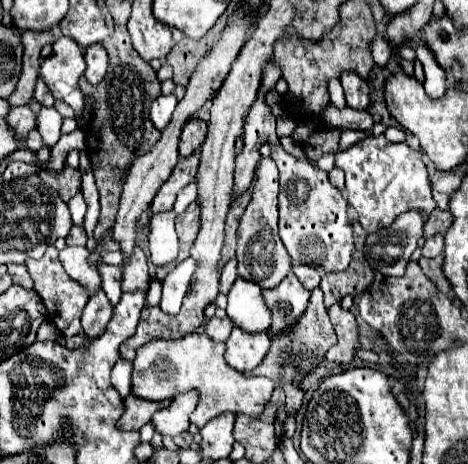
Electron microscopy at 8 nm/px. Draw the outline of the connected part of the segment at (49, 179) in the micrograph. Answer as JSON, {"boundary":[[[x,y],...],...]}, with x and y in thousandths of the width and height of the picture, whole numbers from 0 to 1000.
{"boundary":[[[141,358],[137,371],[124,375],[124,379],[90,366],[85,371],[85,384],[90,384],[90,392],[98,401],[115,405],[137,435],[145,435],[171,409],[171,371],[158,366],[158,362],[150,362],[150,358]]]}

